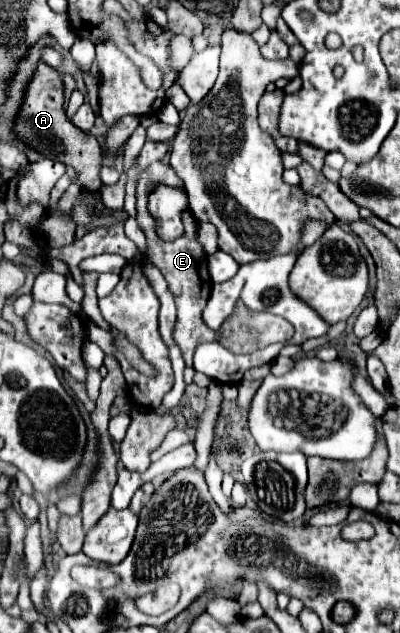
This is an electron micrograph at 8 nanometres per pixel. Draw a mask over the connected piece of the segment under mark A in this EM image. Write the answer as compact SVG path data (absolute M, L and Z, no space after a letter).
M46 63L38 65L38 71L28 87L22 113L16 119L16 131L30 147L36 147L44 157L50 157L50 159L56 159L64 165L74 167L80 177L80 185L84 189L96 193L102 187L102 181L100 181L102 151L100 151L98 139L86 131L78 131L74 127L74 123L66 117L62 77L58 71L54 71Z

